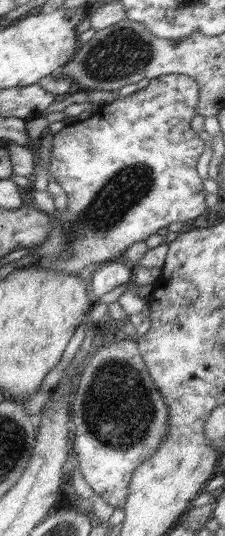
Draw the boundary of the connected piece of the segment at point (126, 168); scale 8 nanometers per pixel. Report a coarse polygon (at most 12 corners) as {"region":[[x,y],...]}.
{"region":[[183,74],[53,135],[24,264],[71,276],[202,214]]}

